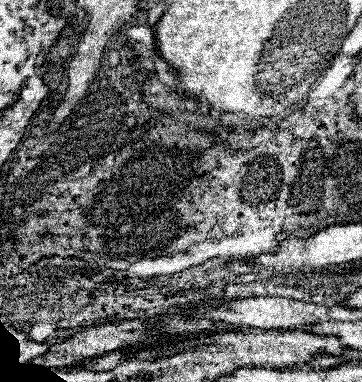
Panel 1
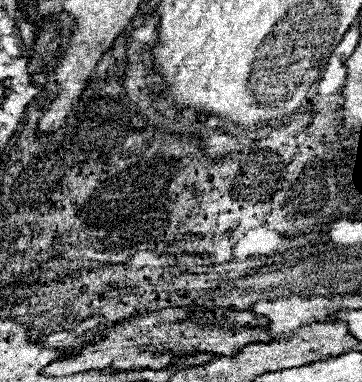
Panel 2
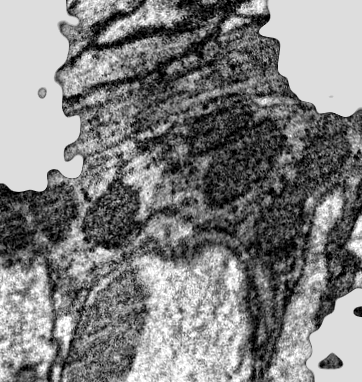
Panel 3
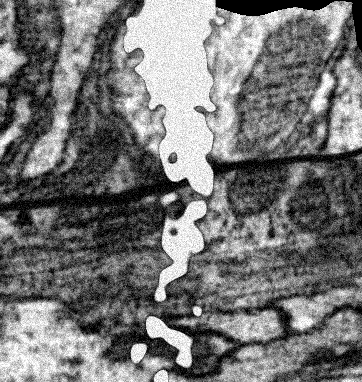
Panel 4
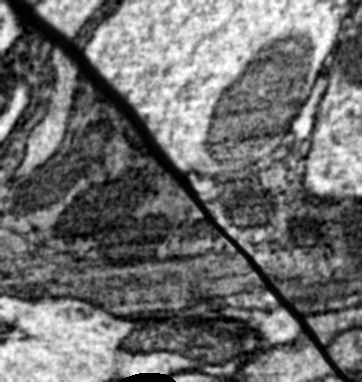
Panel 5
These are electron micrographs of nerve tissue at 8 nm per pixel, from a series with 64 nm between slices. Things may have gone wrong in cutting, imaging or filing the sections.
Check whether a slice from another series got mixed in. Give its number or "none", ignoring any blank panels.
none

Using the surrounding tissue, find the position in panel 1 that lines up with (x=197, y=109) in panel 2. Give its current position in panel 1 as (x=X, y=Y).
(x=193, y=111)

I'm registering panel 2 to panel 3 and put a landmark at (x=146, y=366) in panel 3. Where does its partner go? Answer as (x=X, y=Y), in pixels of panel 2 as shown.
(x=247, y=35)

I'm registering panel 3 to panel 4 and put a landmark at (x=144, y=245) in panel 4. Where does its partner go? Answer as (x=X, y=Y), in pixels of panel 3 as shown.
(x=201, y=104)

